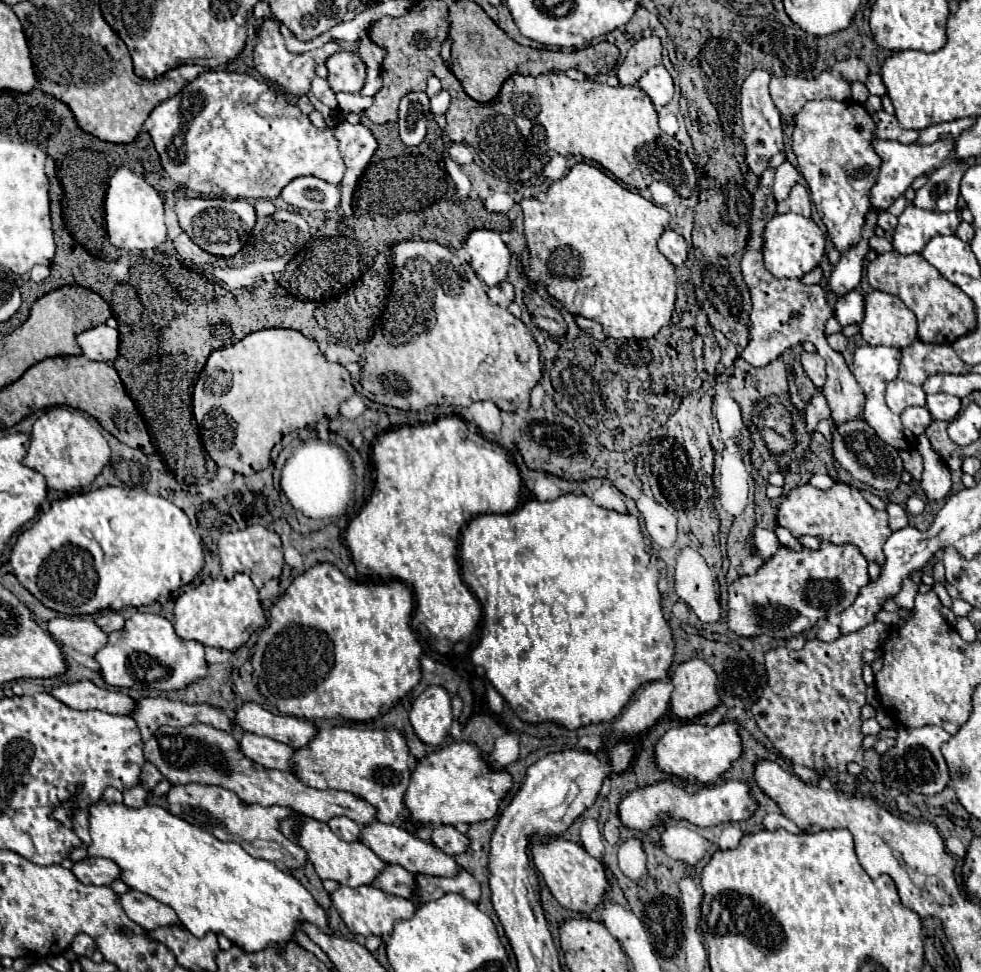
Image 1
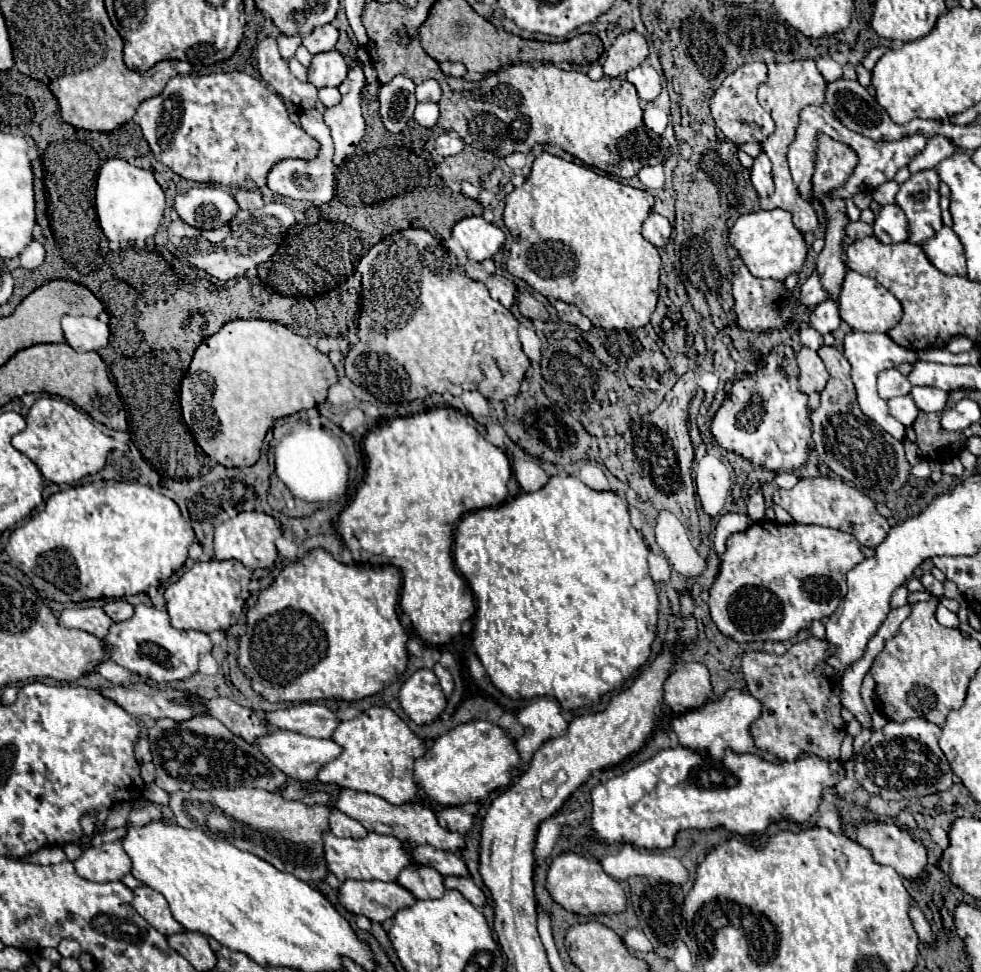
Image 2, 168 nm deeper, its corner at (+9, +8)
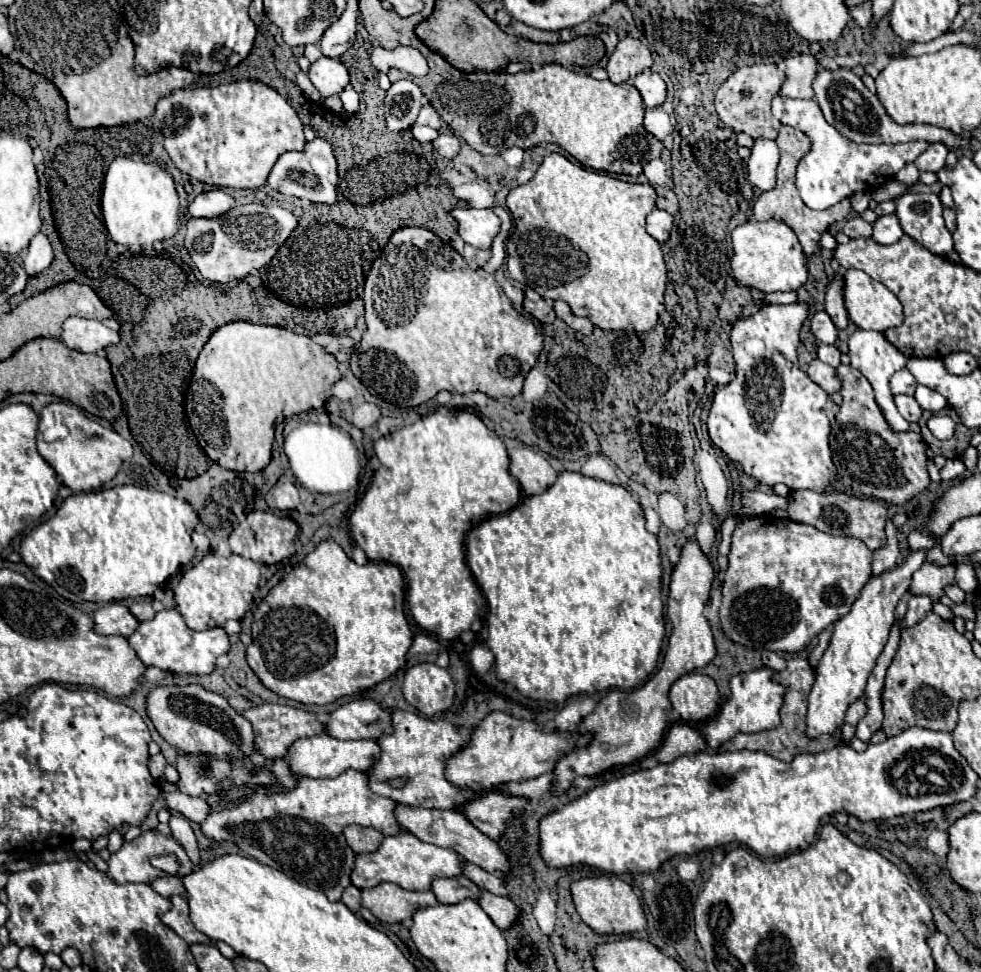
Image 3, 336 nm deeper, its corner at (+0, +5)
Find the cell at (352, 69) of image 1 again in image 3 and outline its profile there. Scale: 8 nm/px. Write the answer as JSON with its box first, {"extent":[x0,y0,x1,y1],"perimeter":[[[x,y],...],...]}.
{"extent":[307,57,349,97],"perimeter":[[[321,57],[319,61],[311,63],[307,75],[311,83],[319,89],[319,93],[325,97],[337,95],[349,85],[349,71],[339,59]]]}

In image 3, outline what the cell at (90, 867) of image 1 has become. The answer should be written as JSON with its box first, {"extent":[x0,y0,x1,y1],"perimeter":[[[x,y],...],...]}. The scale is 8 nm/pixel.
{"extent":[107,829,193,883],"perimeter":[[[151,829],[151,831],[141,833],[137,839],[129,841],[129,843],[123,843],[123,847],[109,857],[109,861],[107,861],[107,865],[109,865],[107,875],[109,875],[113,881],[117,881],[117,883],[127,883],[127,881],[131,881],[131,883],[153,883],[157,877],[163,877],[163,875],[169,875],[169,873],[165,873],[165,871],[161,871],[161,869],[155,869],[155,867],[149,863],[151,857],[169,855],[169,853],[173,853],[173,855],[177,857],[177,861],[179,861],[179,871],[177,871],[179,877],[191,873],[193,863],[191,863],[191,859],[187,857],[185,847],[183,847],[173,835],[163,835],[163,833],[159,833],[157,829]]]}

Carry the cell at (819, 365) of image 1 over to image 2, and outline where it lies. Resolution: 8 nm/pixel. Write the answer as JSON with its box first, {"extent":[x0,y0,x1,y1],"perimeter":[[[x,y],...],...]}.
{"extent":[796,346,830,394],"perimeter":[[[802,346],[802,350],[796,354],[798,366],[800,366],[800,390],[804,394],[812,394],[812,392],[822,392],[830,374],[824,368],[822,360],[818,358],[818,354],[806,346]]]}

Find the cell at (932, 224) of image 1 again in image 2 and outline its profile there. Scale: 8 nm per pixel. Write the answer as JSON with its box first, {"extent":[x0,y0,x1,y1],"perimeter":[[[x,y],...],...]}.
{"extent":[874,204,910,244],"perimeter":[[[898,204],[884,206],[874,222],[874,236],[882,244],[900,244],[910,238],[910,222]]]}

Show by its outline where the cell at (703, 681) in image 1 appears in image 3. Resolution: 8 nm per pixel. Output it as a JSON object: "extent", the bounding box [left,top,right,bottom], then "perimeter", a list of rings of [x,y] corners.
{"extent":[669,673,719,723],"perimeter":[[[687,673],[679,677],[669,691],[669,699],[679,717],[687,723],[697,723],[713,717],[719,709],[719,691],[711,677]]]}

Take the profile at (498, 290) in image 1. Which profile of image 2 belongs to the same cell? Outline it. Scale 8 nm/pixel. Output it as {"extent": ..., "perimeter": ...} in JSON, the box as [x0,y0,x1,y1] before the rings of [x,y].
{"extent":[466,260,494,282],"perimeter":[[[494,260],[488,262],[466,262],[466,274],[476,282],[486,282],[494,274]]]}

